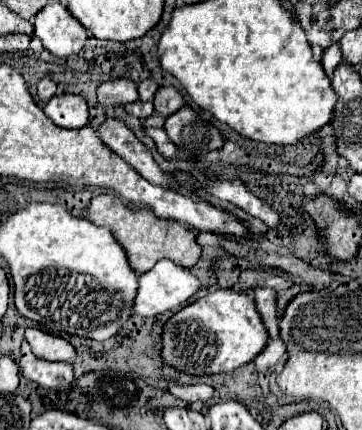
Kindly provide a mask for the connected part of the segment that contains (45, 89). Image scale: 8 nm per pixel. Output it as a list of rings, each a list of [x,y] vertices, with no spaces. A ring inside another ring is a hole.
[[[43,78],[43,80],[39,82],[39,86],[37,86],[37,92],[39,92],[39,98],[41,98],[43,102],[47,102],[47,100],[51,100],[51,98],[55,96],[57,84],[55,84],[53,80],[49,80],[49,78]]]

